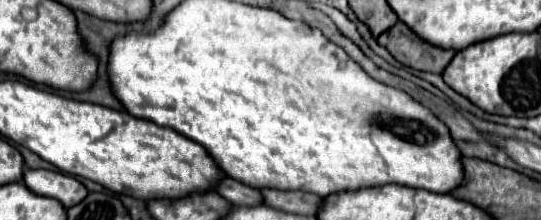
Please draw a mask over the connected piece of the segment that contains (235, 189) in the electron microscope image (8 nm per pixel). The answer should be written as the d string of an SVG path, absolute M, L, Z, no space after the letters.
M224 176L222 180L216 182L214 186L214 192L218 192L222 198L226 198L230 204L260 204L262 202L262 196L256 188L250 188L234 178L228 178Z

